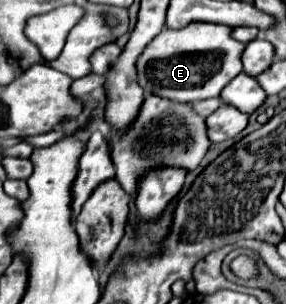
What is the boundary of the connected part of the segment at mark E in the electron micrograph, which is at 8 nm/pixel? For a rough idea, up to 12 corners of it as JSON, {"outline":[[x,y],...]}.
{"outline":[[231,27],[163,29],[137,59],[145,93],[193,103],[241,73]]}

